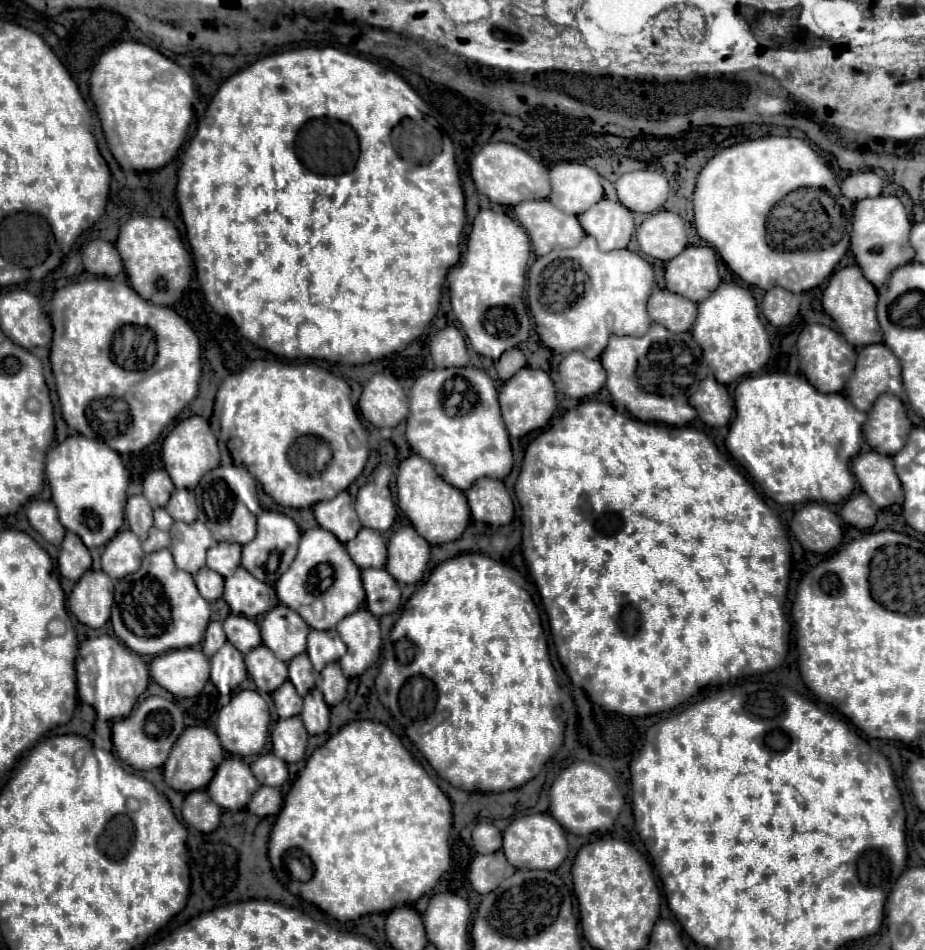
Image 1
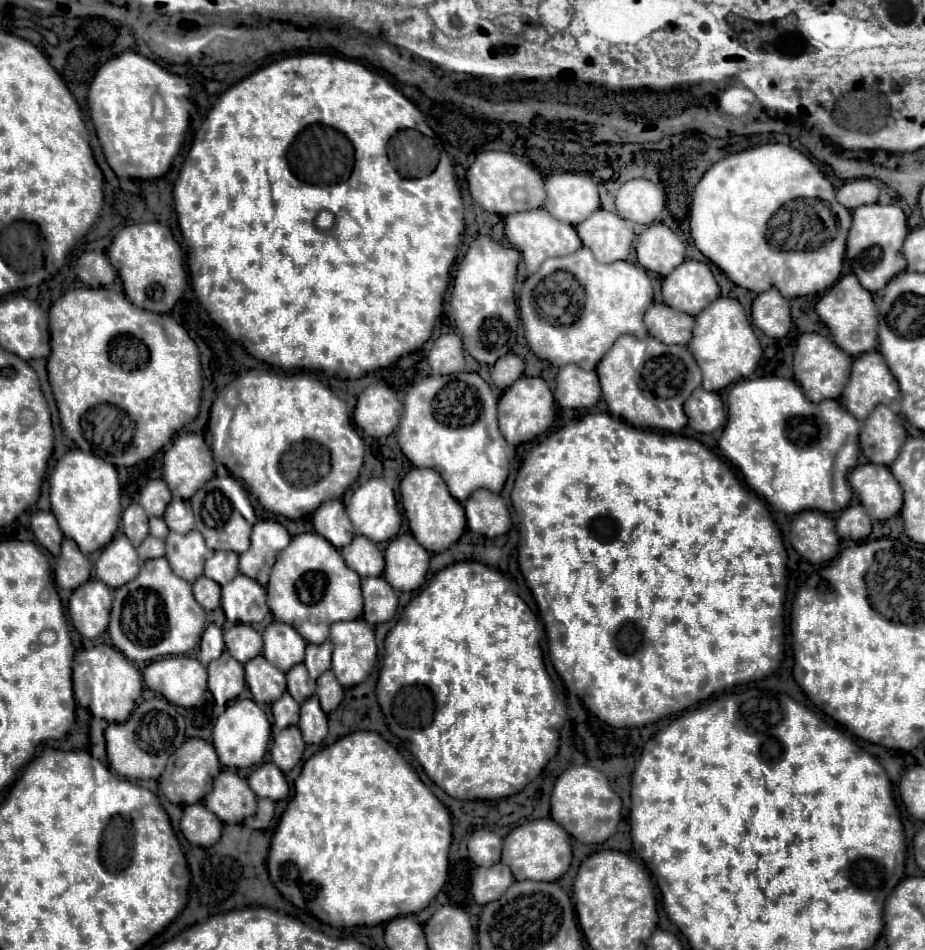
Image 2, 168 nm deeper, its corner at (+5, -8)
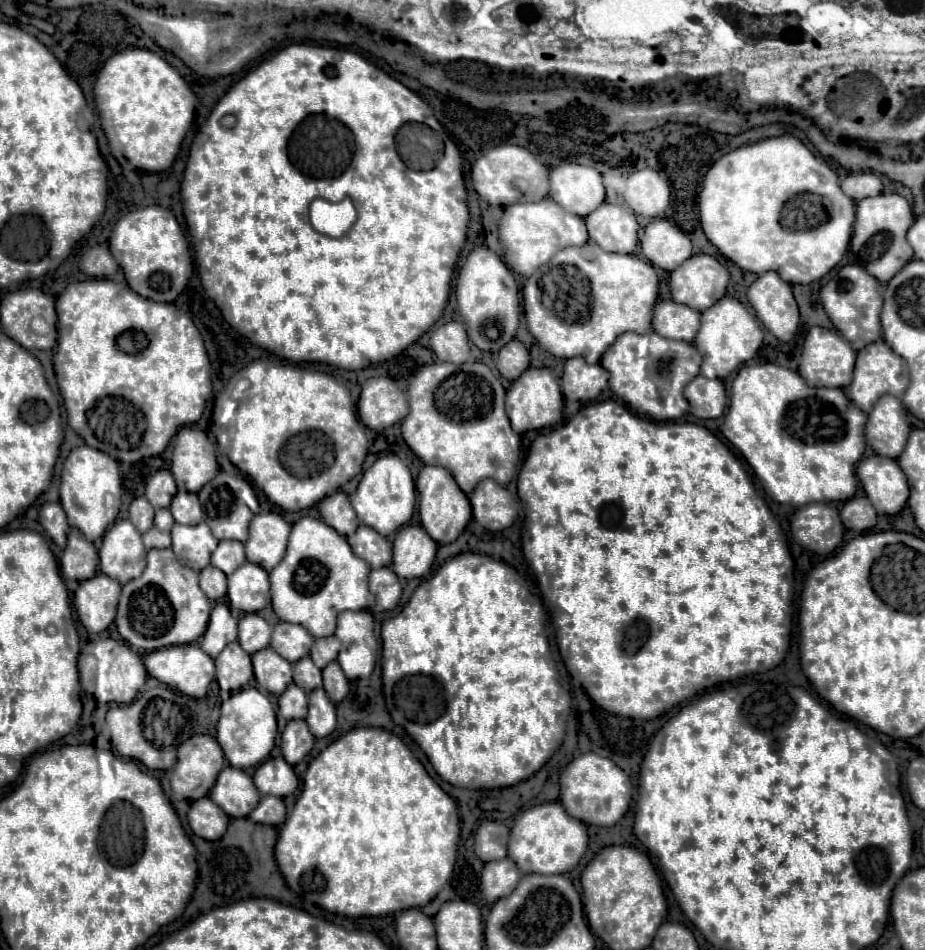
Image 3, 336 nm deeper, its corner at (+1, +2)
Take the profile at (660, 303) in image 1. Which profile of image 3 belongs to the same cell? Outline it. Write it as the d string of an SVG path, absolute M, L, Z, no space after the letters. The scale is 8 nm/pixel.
M659 301L653 309L653 329L665 339L693 341L701 313L675 301Z

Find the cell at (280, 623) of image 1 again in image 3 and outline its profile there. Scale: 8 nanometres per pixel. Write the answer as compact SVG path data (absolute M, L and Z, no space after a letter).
M277 623L273 627L271 647L283 657L289 659L289 663L295 663L297 659L309 655L309 649L313 645L313 637L305 631L301 625L293 623Z

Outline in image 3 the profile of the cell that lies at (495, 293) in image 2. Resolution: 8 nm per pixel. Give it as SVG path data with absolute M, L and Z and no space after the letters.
M479 245L469 253L457 277L455 297L467 325L467 335L479 349L497 353L515 337L519 327L519 287L501 257L487 245Z

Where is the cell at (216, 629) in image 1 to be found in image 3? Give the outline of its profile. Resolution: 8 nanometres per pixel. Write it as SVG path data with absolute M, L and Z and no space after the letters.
M217 605L211 611L211 621L203 635L201 649L207 655L217 657L223 651L223 647L231 641L237 641L237 619L231 617L231 613L225 605Z

